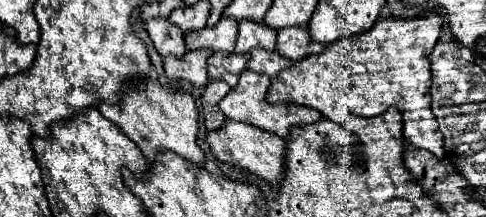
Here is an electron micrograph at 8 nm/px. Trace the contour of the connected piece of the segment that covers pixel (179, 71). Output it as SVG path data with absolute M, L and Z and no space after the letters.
M190 51L182 59L164 59L164 71L168 77L168 83L174 81L188 81L198 89L204 89L210 81L208 77L208 57L210 51Z

